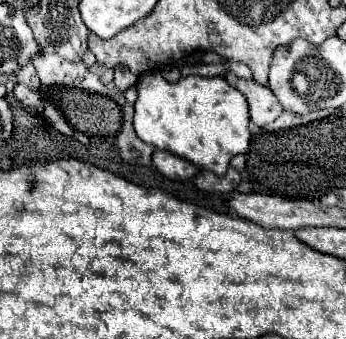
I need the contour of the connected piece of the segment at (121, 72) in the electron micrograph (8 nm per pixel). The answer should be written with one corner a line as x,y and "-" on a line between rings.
116,67
114,69
114,85
120,93
124,93
126,89
130,89
134,83
136,83
136,75
132,75
126,67

